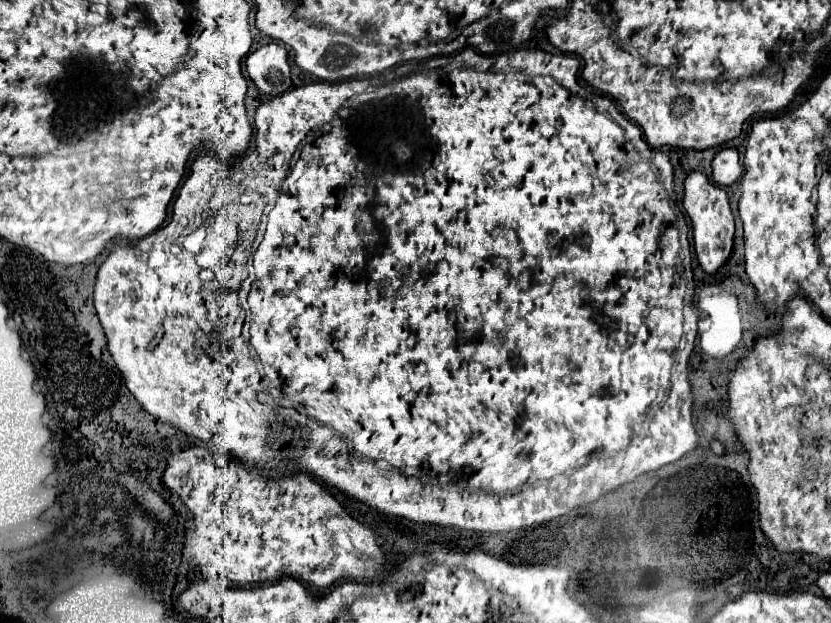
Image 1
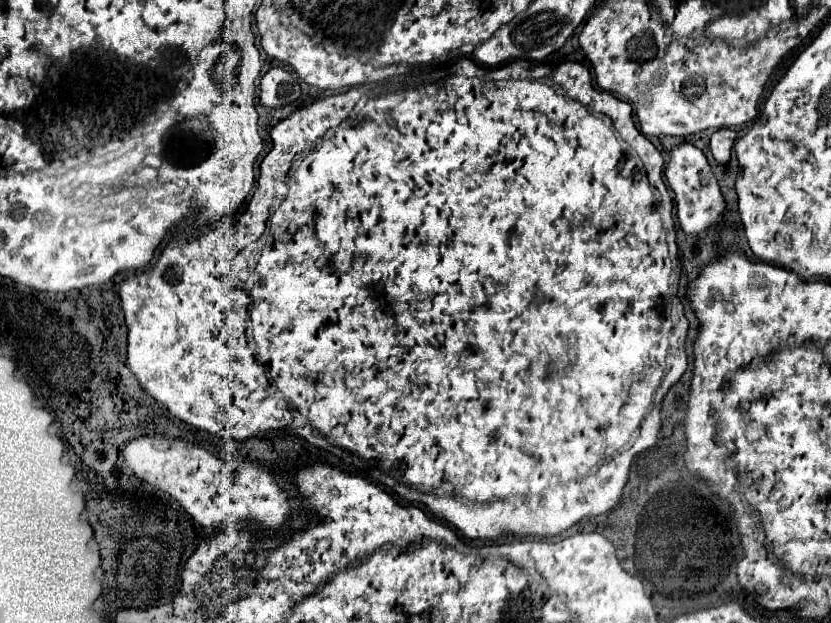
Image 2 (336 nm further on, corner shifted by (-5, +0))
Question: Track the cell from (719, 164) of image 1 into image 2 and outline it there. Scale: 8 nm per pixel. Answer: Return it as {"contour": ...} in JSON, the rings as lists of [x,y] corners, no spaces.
{"contour":[[[721,128],[711,136],[711,154],[719,164],[729,162],[735,138],[737,138],[737,134],[733,130],[729,130],[729,128]]]}

